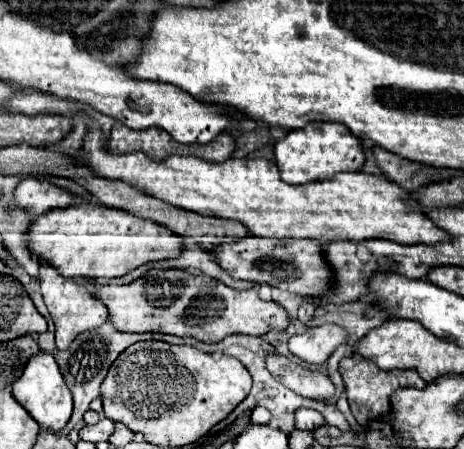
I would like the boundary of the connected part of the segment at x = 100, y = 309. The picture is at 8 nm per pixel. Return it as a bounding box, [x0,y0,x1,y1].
[40,264,108,350]

